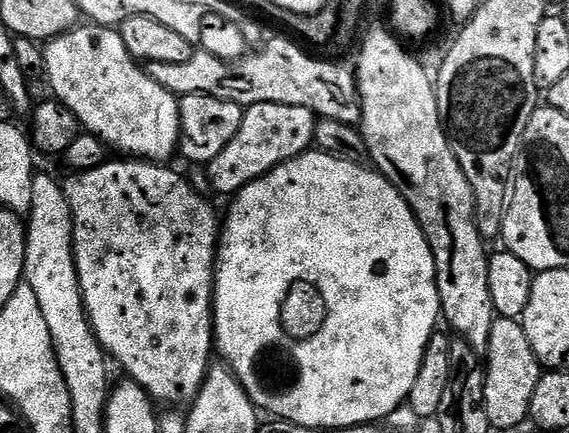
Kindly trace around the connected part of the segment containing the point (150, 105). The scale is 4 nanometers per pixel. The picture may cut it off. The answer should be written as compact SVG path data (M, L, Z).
M76 26L69 32L46 41L43 48L45 58L45 80L51 83L54 99L74 114L80 125L90 135L97 137L108 149L120 148L127 158L138 158L144 162L167 162L176 155L179 130L180 97L174 96L140 67L135 57L127 53L125 42L118 30L111 26Z

